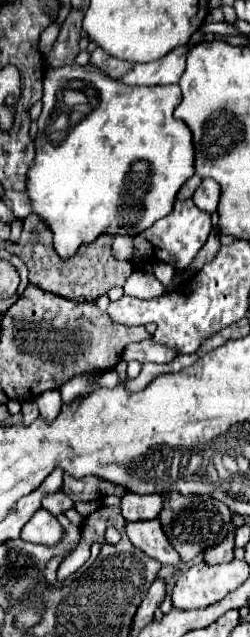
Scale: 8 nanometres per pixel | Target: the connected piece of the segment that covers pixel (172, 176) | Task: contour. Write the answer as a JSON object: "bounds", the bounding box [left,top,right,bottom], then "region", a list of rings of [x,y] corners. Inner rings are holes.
{"bounds":[26,64,194,260],"region":[[[74,64],[72,66],[60,66],[60,68],[50,68],[44,76],[44,108],[42,114],[38,118],[38,134],[34,140],[34,148],[36,148],[36,158],[32,168],[28,168],[28,184],[26,184],[26,194],[28,200],[32,204],[32,212],[50,228],[50,232],[54,234],[52,246],[56,250],[56,254],[62,260],[68,260],[76,254],[76,250],[82,244],[90,244],[94,242],[98,236],[102,234],[110,234],[110,236],[118,236],[118,234],[140,234],[146,228],[150,228],[156,220],[160,220],[162,216],[168,216],[174,208],[174,200],[176,194],[180,190],[180,186],[194,176],[194,156],[192,156],[192,132],[188,132],[188,126],[182,124],[182,120],[174,120],[173,112],[182,100],[181,89],[178,84],[170,84],[164,86],[126,86],[120,84],[116,80],[110,80],[106,74],[98,72],[92,66],[84,66],[78,68],[78,72],[74,72]]]}

